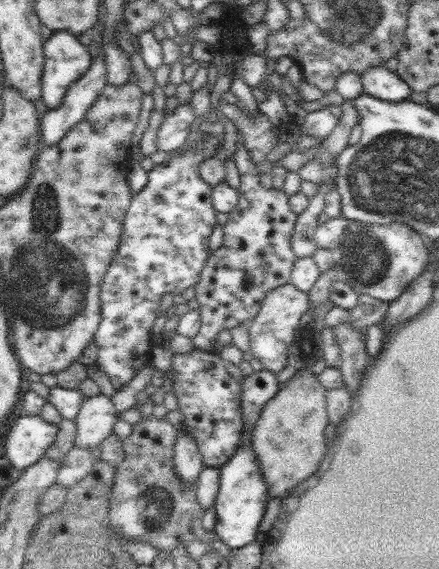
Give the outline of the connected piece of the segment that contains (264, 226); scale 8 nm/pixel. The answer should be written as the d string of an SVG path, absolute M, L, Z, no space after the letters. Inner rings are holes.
M238 132L236 141L235 163L240 173L240 186L238 190L237 206L229 213L229 221L224 224L225 233L223 245L215 250L205 263L199 281L194 285L195 299L199 302L199 313L201 314L201 325L199 331L193 338L195 348L211 352L211 342L216 340L219 332L223 329L231 331L240 323L249 327L253 318L257 316L266 295L276 287L281 287L291 282L294 264L297 261L295 253L291 250L290 240L293 236L298 215L291 211L288 203L288 195L276 188L267 189L259 182L260 172L252 161L251 154L244 144L243 135Z

